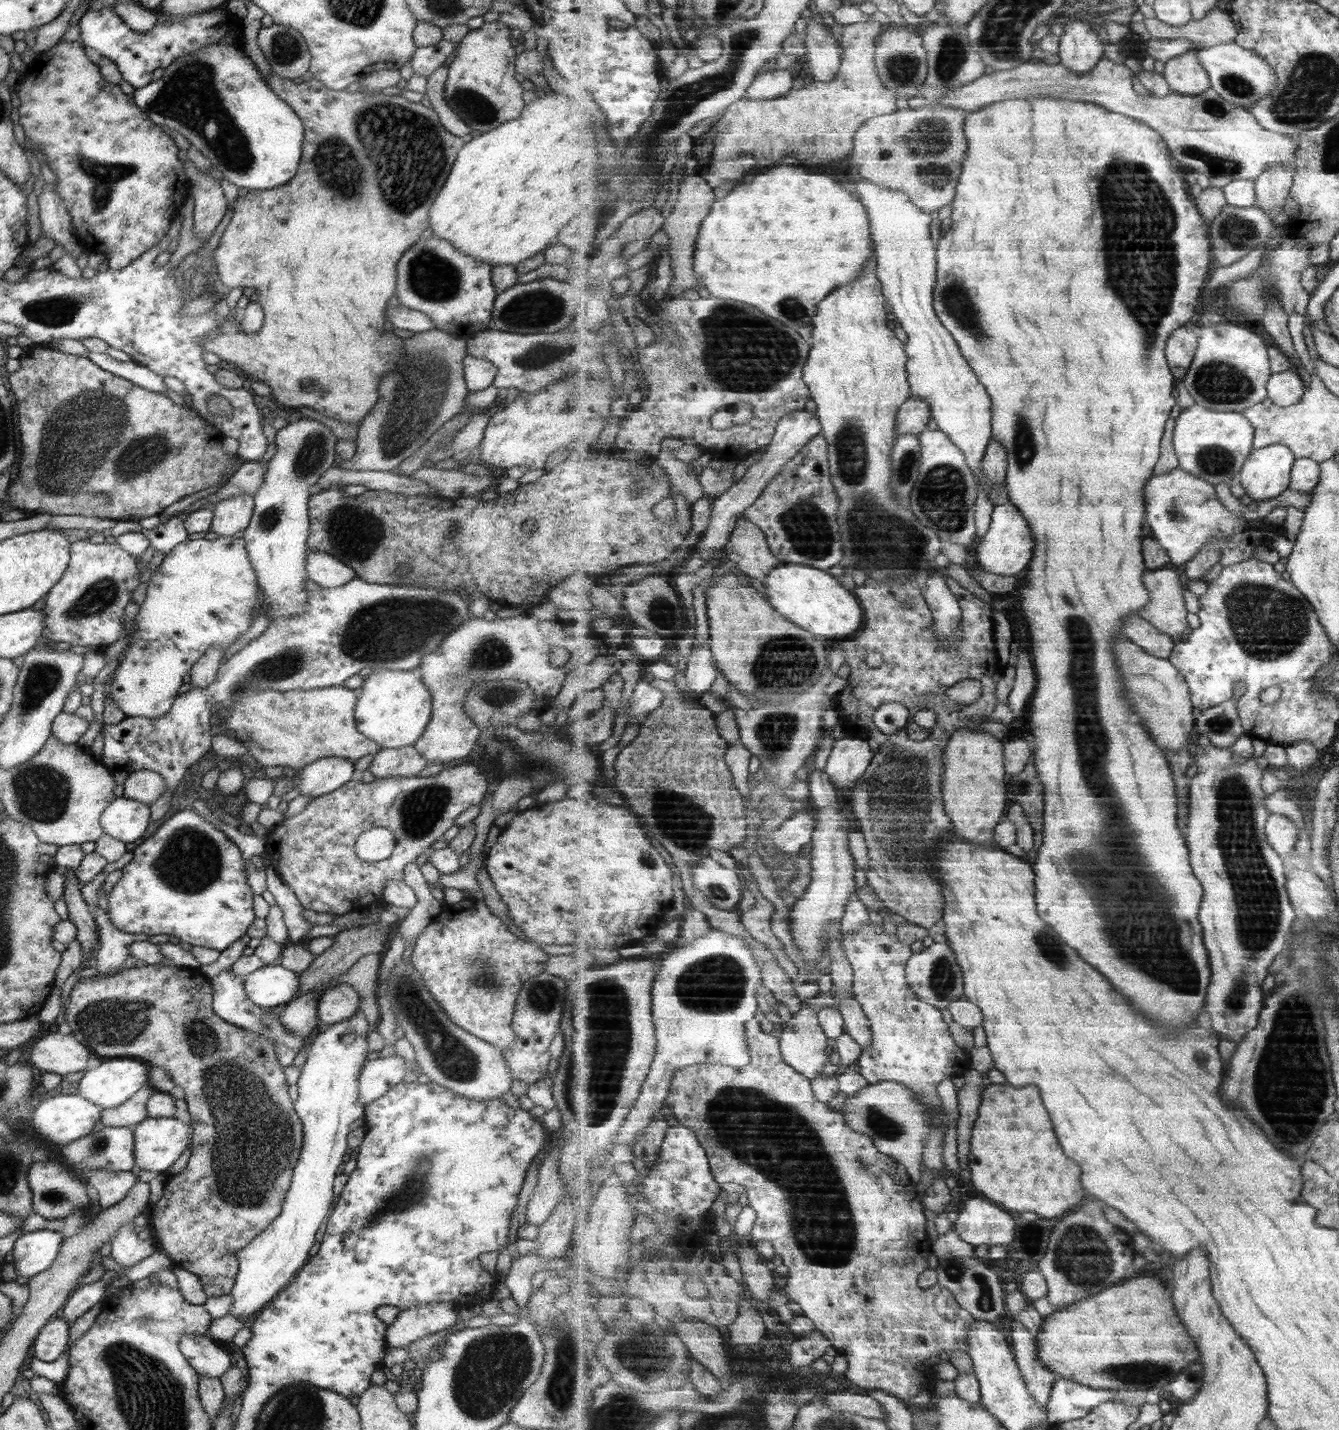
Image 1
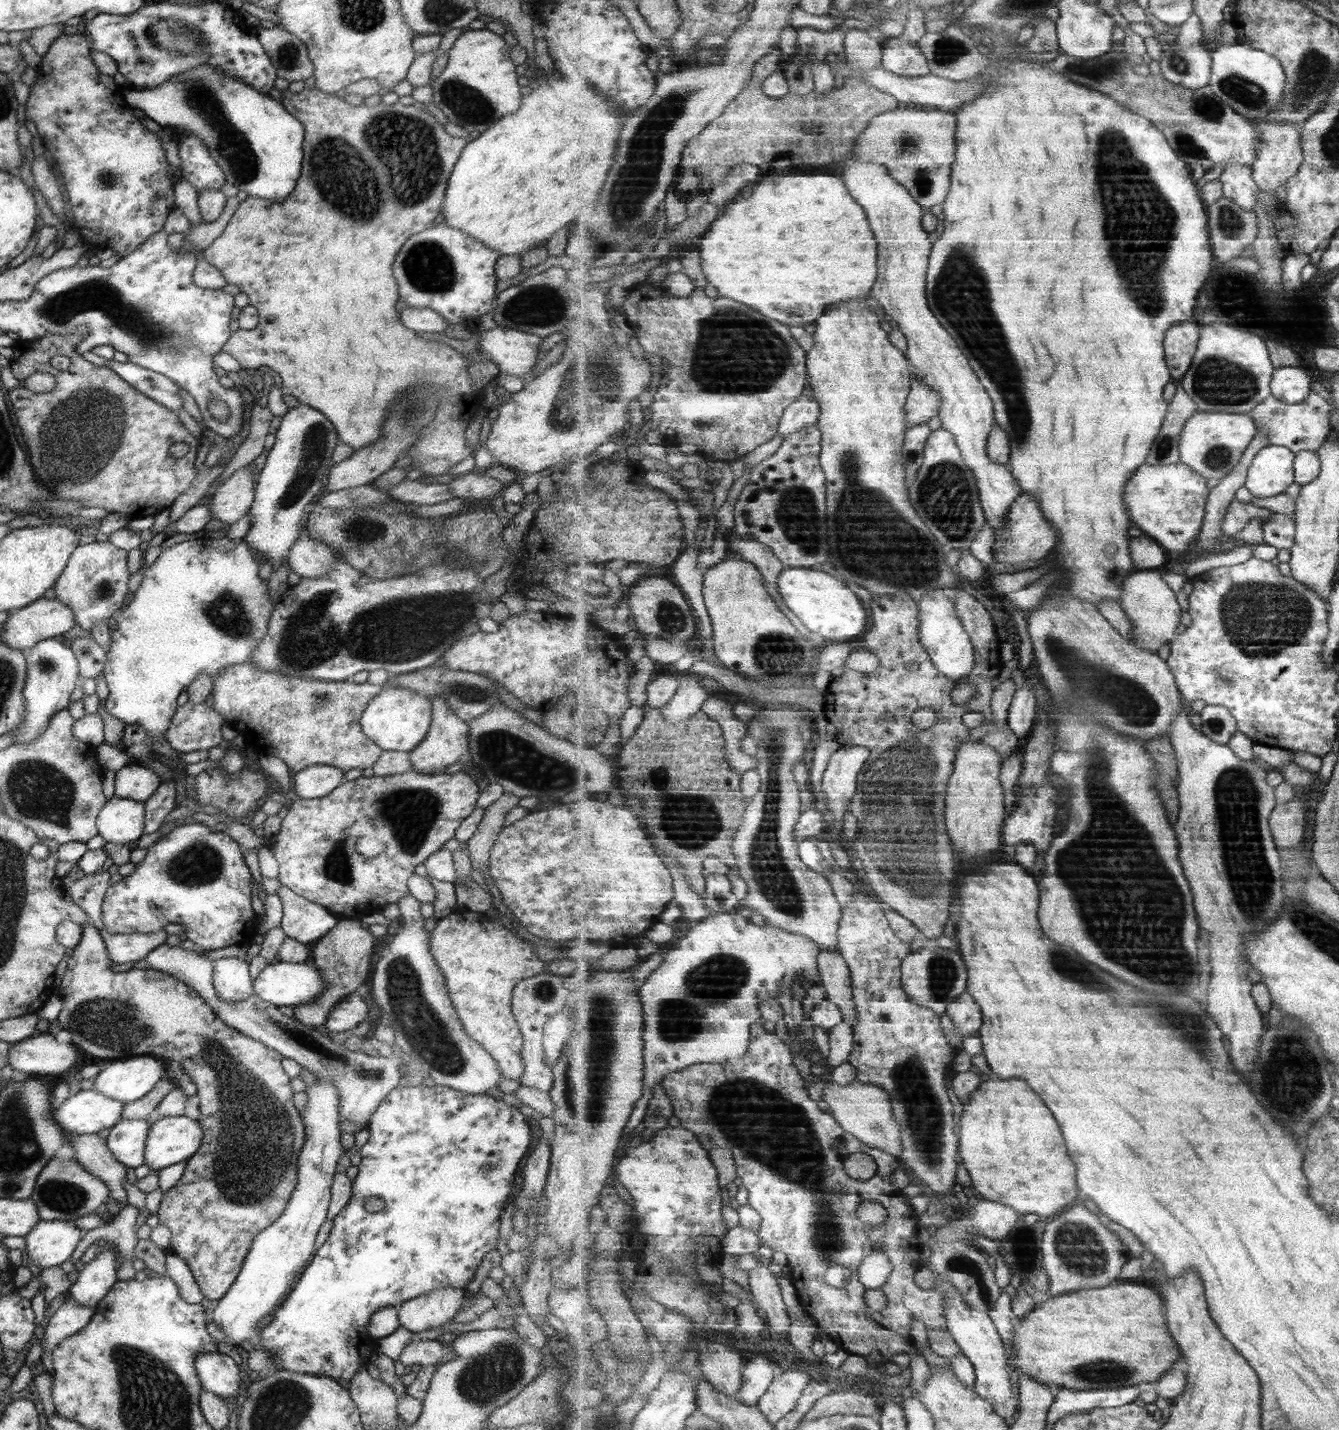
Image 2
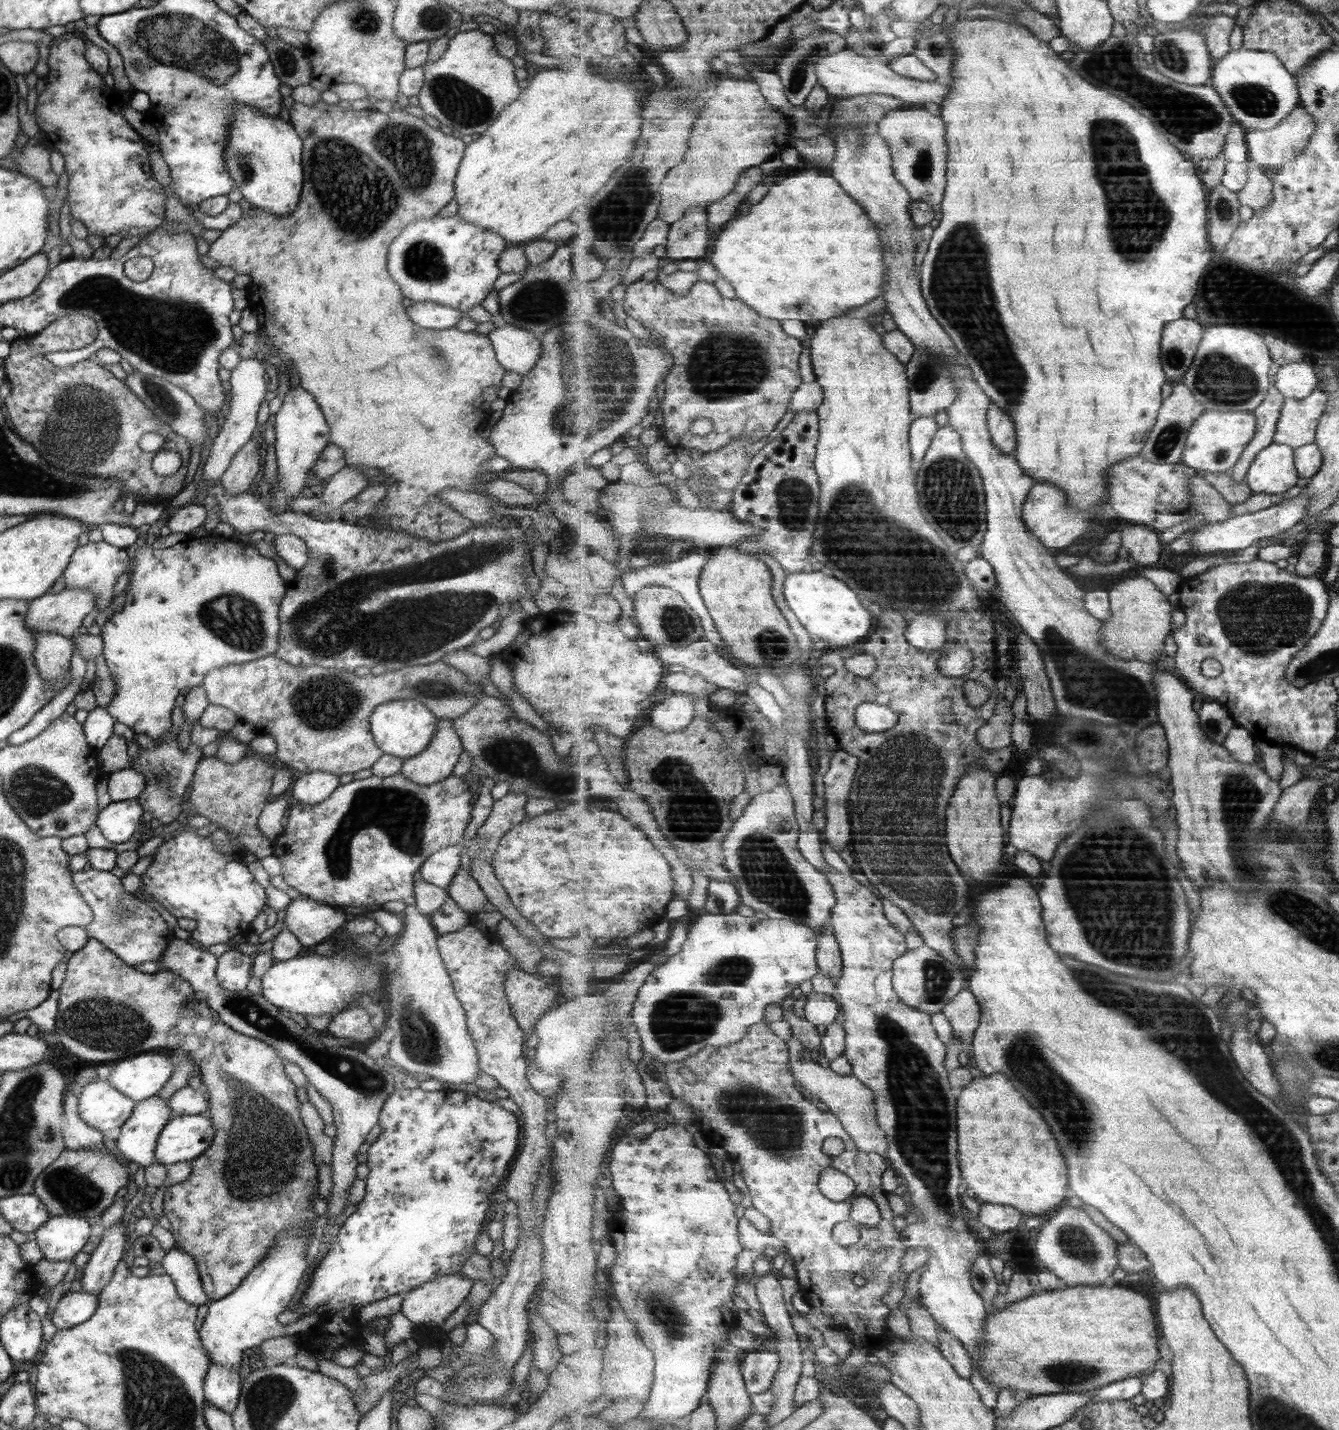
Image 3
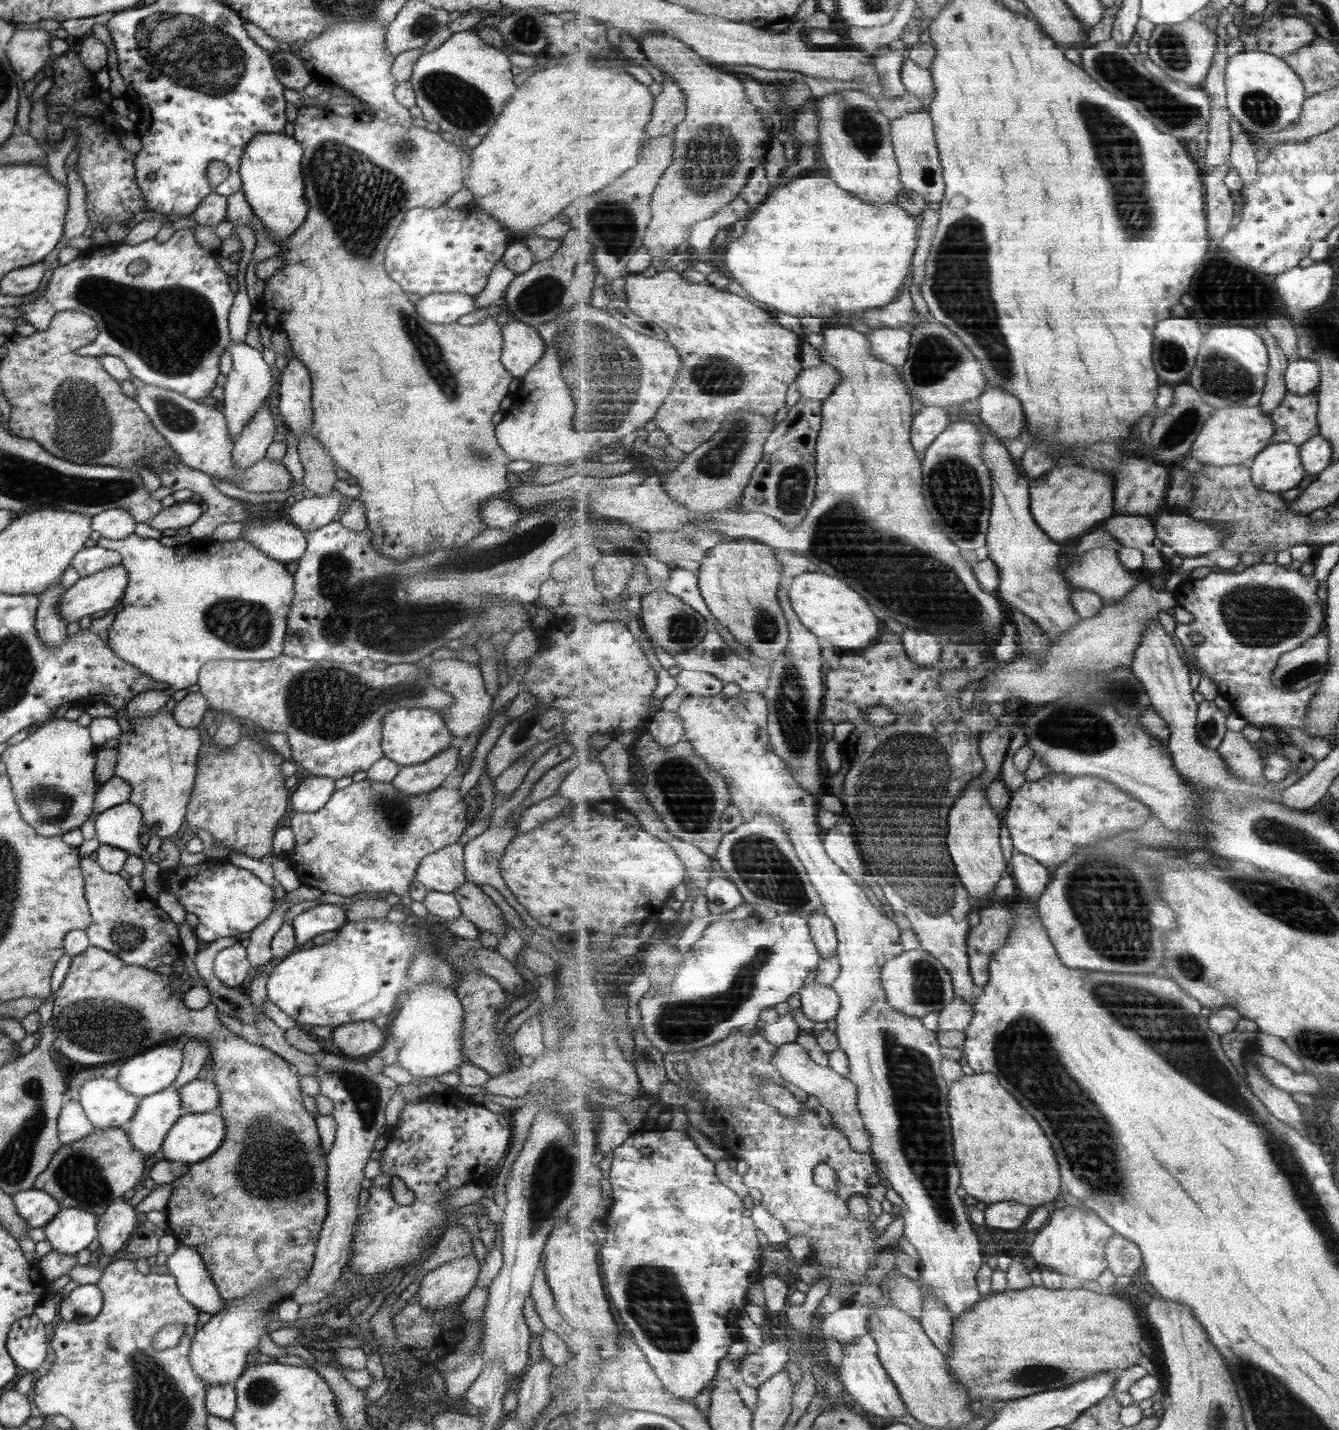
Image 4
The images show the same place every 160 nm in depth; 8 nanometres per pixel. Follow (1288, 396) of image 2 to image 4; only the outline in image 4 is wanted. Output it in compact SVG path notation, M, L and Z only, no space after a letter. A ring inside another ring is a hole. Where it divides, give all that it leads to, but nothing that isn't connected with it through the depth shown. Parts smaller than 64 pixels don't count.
M1307 359L1290 360L1286 370L1286 387L1293 394L1305 396L1316 393L1322 382L1322 369Z

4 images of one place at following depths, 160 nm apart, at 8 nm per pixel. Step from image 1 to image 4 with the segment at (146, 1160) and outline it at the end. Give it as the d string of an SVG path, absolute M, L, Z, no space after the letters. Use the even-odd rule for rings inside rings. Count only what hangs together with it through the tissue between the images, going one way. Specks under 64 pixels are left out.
M212 1111L184 1113L163 1137L163 1158L175 1165L205 1160L222 1143L224 1130L221 1115L218 1116Z

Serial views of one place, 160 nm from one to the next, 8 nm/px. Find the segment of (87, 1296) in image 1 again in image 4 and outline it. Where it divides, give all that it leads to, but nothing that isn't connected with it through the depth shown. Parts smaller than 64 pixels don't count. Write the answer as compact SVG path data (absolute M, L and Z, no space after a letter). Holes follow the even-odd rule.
M126 1200L112 1202L105 1212L98 1216L96 1222L96 1238L99 1242L101 1264L110 1260L113 1254L126 1244L136 1222L140 1221L134 1207Z

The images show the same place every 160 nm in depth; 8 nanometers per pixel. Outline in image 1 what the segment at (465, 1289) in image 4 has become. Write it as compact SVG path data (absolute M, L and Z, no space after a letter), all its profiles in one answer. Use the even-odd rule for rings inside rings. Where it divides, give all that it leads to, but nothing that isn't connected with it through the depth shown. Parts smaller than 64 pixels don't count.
M430 1302L399 1311L384 1332L387 1348L403 1348L424 1336L452 1328L458 1307L455 1302Z

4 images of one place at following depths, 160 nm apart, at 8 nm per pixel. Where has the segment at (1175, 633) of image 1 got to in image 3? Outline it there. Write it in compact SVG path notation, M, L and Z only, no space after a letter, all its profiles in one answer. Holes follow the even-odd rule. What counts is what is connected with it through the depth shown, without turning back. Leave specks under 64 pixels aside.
M1142 574L1125 579L1110 590L1112 615L1104 621L1102 641L1113 656L1127 660L1156 662L1164 659L1163 648L1169 634L1173 634L1173 614L1175 603L1169 601L1169 595L1162 593L1157 585Z

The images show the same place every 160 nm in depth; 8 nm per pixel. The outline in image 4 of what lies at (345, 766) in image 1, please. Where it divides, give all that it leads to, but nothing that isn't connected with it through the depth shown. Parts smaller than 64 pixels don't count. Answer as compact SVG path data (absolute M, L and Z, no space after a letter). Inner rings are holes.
M307 777L290 795L295 812L315 812L321 808L334 791L334 780L327 777Z

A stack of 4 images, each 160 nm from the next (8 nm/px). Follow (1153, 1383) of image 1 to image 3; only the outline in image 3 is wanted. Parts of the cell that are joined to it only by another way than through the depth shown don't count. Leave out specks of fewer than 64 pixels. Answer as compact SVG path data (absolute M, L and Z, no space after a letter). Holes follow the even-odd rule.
M1068 1286L1061 1292L1041 1291L1027 1300L1007 1303L995 1314L987 1315L982 1339L984 1348L979 1370L983 1378L998 1390L1023 1391L1029 1396L1093 1391L1129 1377L1145 1377L1157 1364L1157 1322L1153 1304L1147 1296L1121 1286Z

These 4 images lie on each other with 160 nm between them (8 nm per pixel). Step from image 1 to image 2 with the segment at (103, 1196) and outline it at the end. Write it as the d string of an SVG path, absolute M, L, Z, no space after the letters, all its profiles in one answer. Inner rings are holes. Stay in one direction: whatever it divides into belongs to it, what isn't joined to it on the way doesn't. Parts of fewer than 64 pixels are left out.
M73 1134L69 1139L72 1142L76 1137L77 1141L72 1145L73 1159L93 1177L102 1180L108 1190L109 1206L114 1207L120 1202L127 1203L127 1195L123 1188L126 1168L123 1164L111 1156L105 1141L96 1134Z

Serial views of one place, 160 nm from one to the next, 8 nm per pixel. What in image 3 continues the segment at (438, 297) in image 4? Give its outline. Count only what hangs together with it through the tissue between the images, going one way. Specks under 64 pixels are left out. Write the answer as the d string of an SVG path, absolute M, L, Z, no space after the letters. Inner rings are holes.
M414 301L405 307L407 318L421 326L421 328L431 330L445 330L453 328L456 322L465 314L431 301Z

